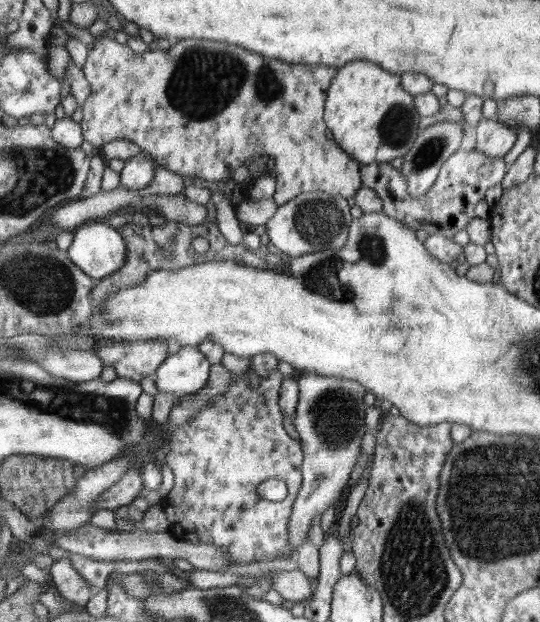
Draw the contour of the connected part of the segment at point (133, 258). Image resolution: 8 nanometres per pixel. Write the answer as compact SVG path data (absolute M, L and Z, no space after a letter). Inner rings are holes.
M130 221L122 227L118 227L116 231L120 231L120 235L124 237L124 243L128 243L128 257L124 267L118 273L112 273L110 277L104 277L102 281L96 281L92 287L92 305L94 311L102 311L102 303L104 299L112 293L112 291L120 291L120 289L128 289L132 285L140 285L148 273L152 271L176 271L176 269L188 269L190 265L200 265L206 261L240 261L242 265L248 267L260 267L262 259L258 259L254 253L246 251L244 243L240 245L232 245L224 239L224 235L218 233L218 225L216 223L200 223L196 227L190 227L186 223L172 223L172 221L164 221L164 225L132 225ZM202 237L208 241L208 249L204 255L196 255L194 249L190 247L192 239Z

